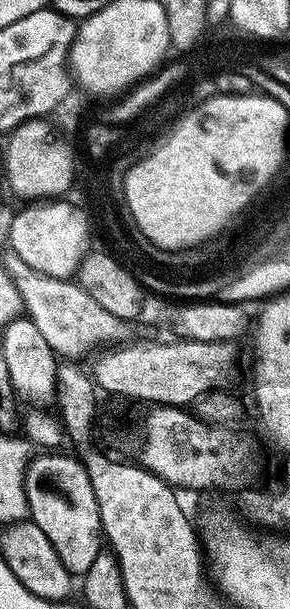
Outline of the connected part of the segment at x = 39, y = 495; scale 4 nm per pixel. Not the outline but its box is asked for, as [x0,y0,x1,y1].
[24,450,105,578]

